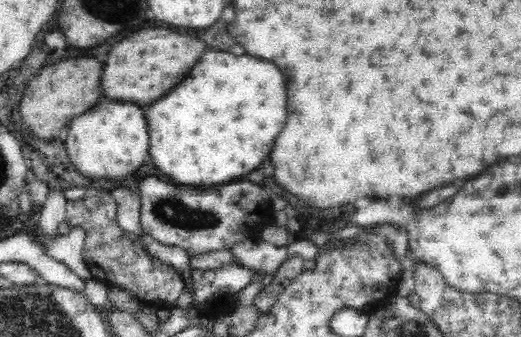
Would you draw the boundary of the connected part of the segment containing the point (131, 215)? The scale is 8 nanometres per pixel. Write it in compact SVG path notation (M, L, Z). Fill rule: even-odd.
M119 187L110 192L117 202L117 221L126 234L135 234L138 237L146 235L140 220L140 195L131 192L128 187Z

